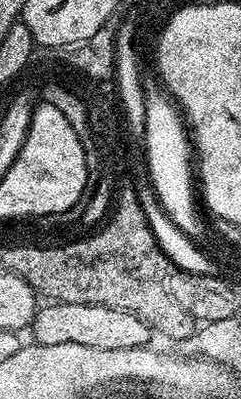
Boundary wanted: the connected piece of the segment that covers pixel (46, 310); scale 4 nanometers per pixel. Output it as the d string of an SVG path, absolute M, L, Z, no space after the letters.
M45 303L33 314L31 330L36 344L81 343L104 350L111 348L139 348L150 344L151 327L131 311L112 309L87 303Z

